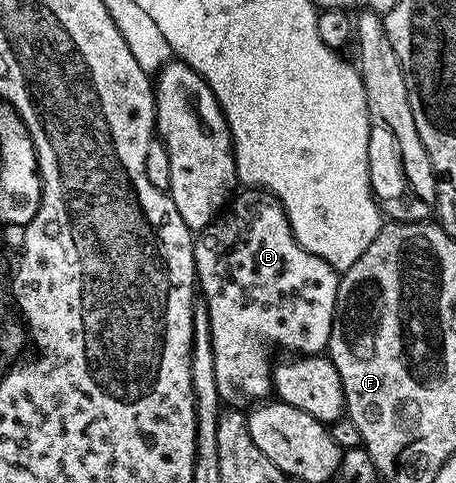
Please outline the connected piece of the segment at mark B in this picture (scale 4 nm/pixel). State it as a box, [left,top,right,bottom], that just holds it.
[193,188,339,408]

